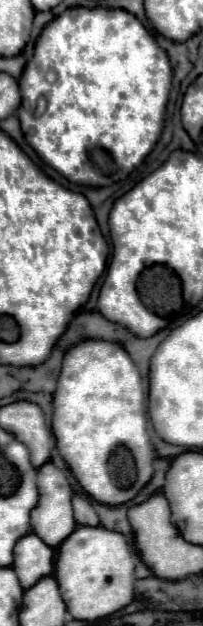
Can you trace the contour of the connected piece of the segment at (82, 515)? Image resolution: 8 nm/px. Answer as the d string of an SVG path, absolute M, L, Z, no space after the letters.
M74 495L74 517L76 517L76 523L78 525L98 525L98 515L96 511L92 509L92 505L82 499L80 495Z

